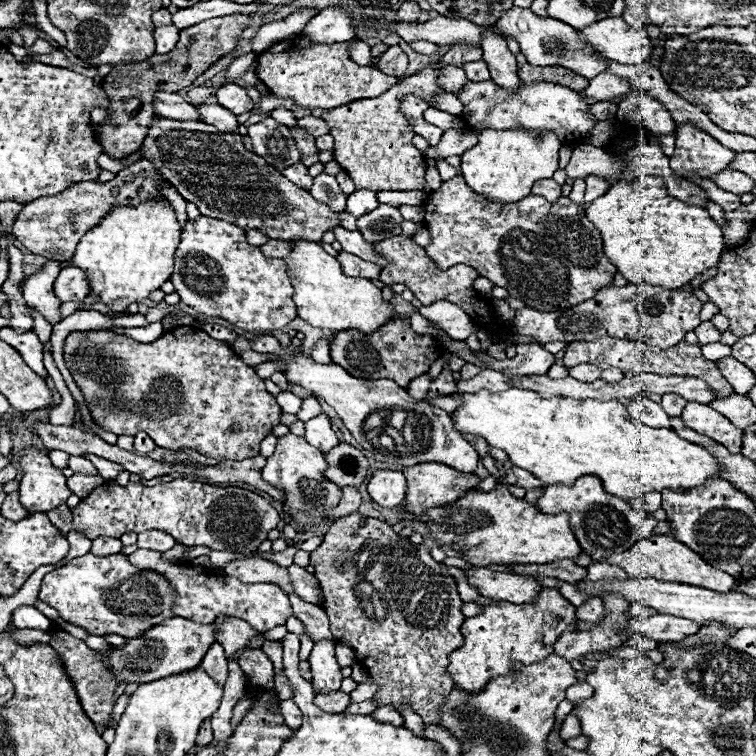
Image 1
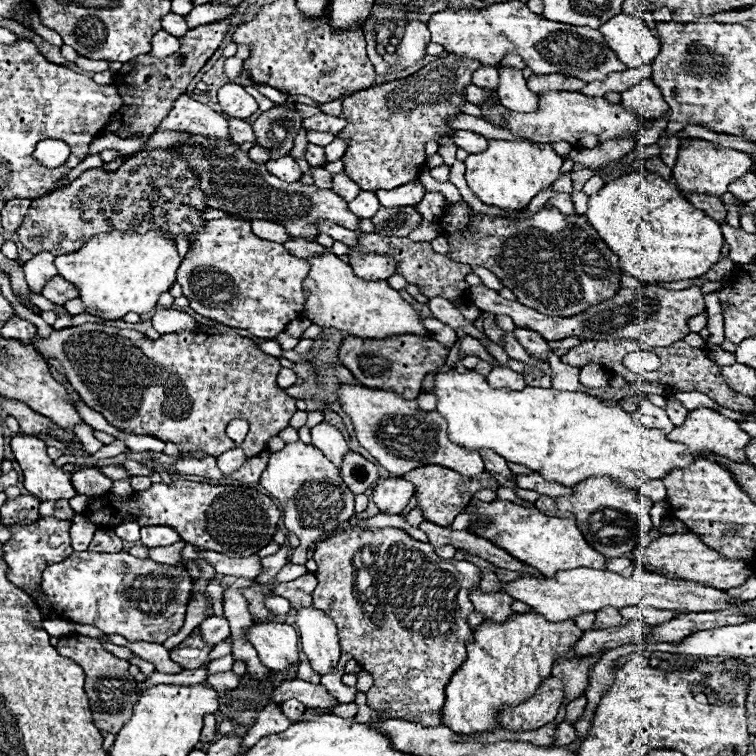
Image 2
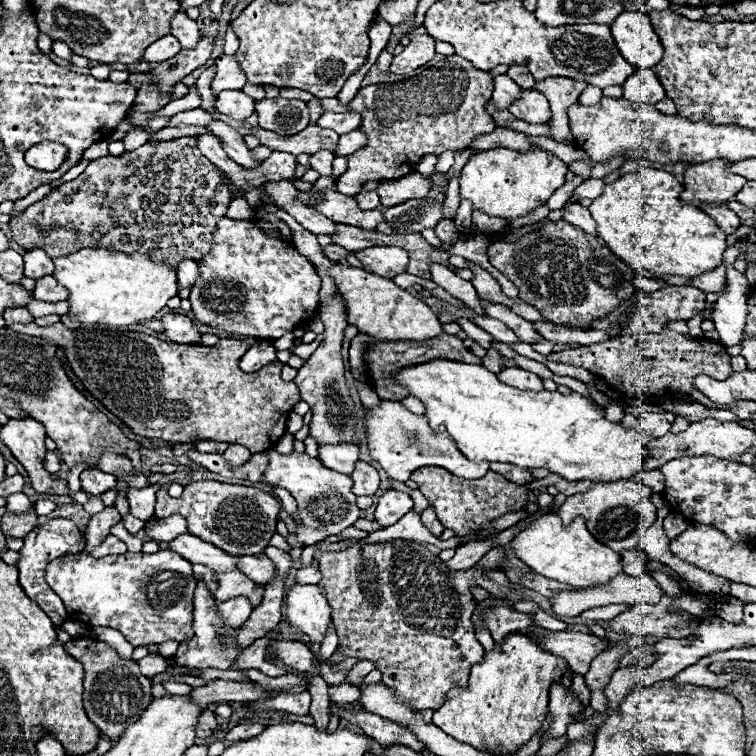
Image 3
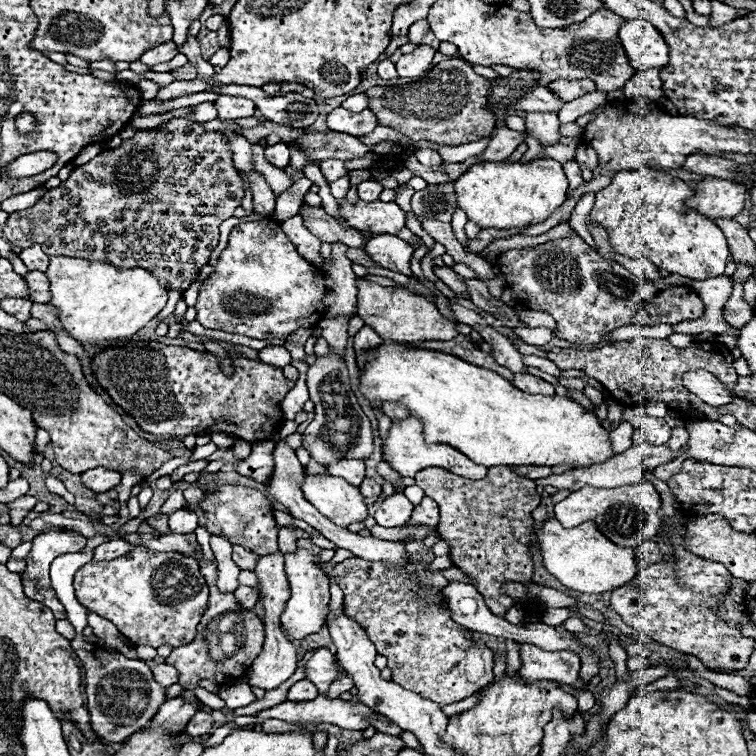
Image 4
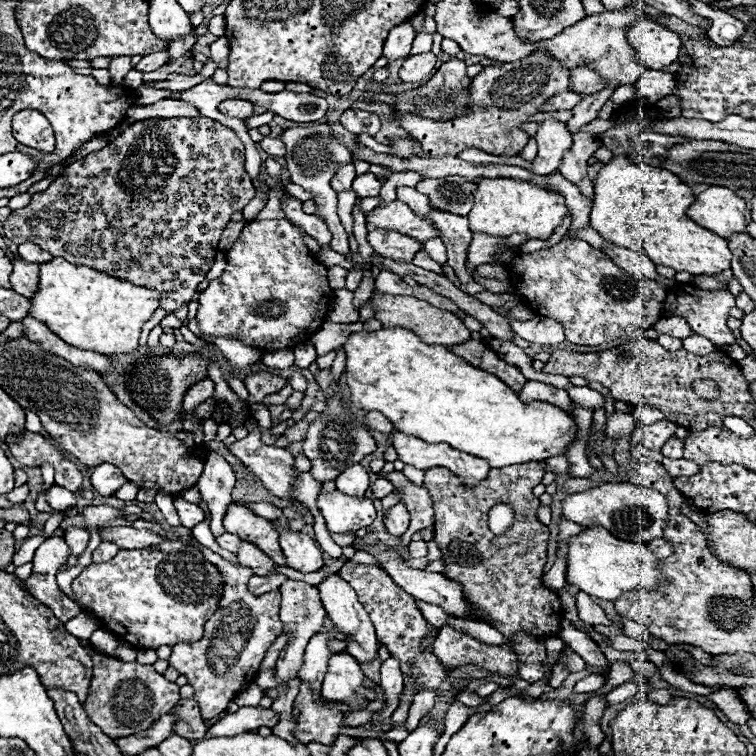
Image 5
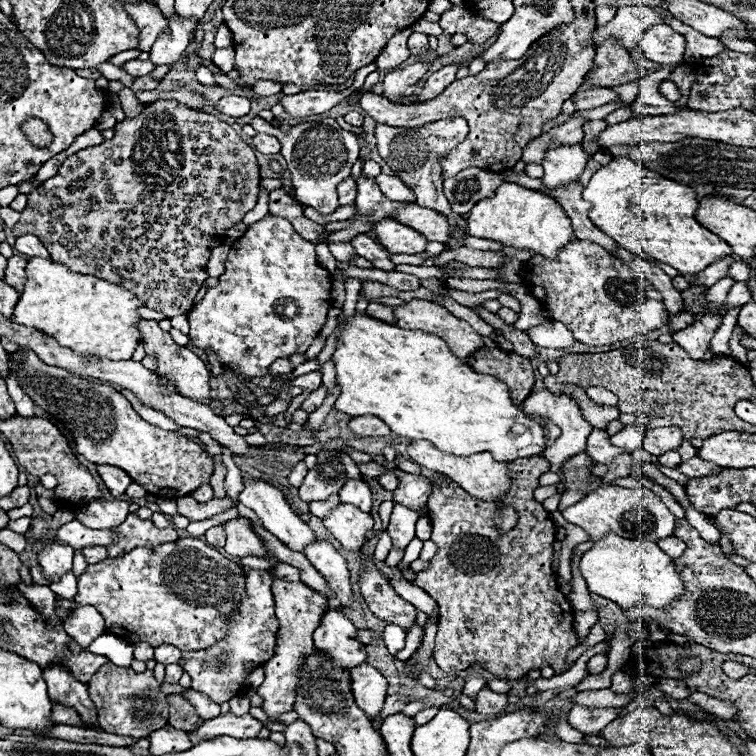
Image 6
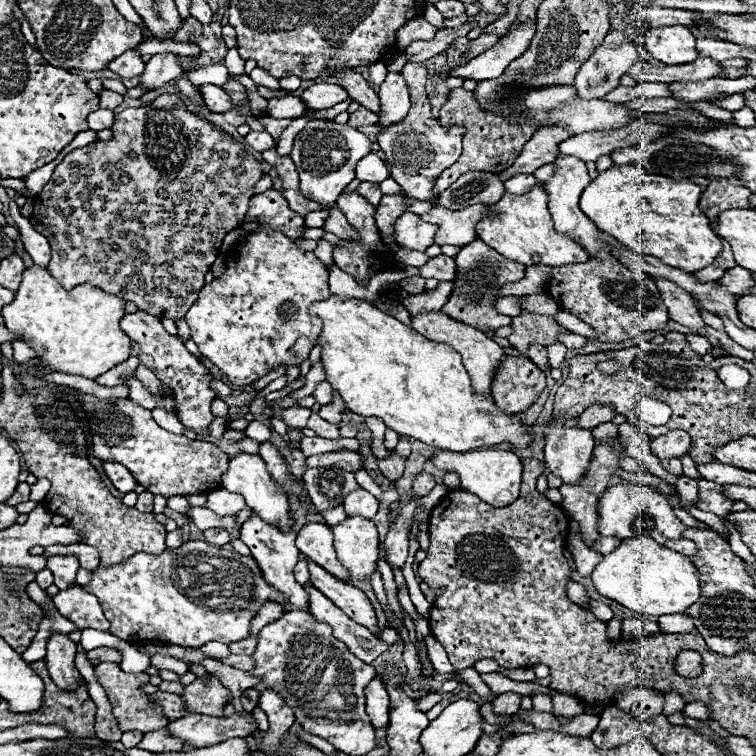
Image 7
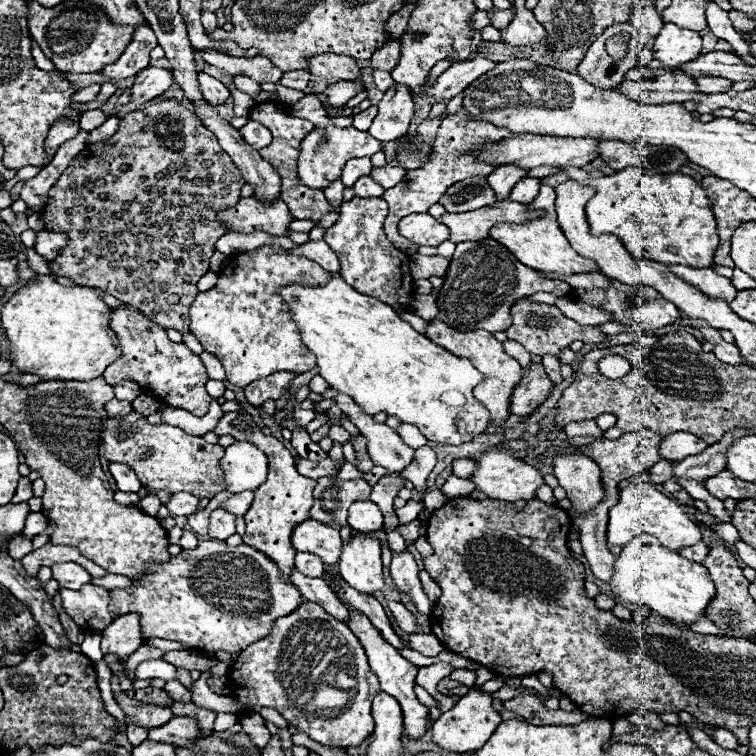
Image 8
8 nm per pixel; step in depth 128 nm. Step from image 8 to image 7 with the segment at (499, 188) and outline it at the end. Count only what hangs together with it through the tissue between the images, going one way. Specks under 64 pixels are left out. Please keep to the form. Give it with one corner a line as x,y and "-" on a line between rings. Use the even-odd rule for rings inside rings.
544,126
536,130
536,134
526,142
522,148
522,154
516,158
516,162
500,174
502,180
508,180
510,176
522,172
522,174
532,174
536,168
550,164
556,160
560,142
568,140
572,134
562,128
562,126

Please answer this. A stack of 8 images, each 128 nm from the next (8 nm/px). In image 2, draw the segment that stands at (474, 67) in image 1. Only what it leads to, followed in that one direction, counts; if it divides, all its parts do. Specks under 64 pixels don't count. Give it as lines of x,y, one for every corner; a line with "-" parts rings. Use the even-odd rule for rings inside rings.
482,64
478,70
472,72
472,84
496,90
496,86
498,86
498,70
494,66
484,66

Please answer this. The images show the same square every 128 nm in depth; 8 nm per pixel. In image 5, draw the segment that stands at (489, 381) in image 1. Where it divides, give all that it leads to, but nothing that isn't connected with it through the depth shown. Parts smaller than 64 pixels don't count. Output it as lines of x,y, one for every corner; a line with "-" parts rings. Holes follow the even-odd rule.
528,380
524,384
524,388
520,390
520,398
522,400
542,400
542,402
552,402
568,412
570,410
570,398
564,390
560,388
554,388
554,386
548,386
544,382
536,382
536,380

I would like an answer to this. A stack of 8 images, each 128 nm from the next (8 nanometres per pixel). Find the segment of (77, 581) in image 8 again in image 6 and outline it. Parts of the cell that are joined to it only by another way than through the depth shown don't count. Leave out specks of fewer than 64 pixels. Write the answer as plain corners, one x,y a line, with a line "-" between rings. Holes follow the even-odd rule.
48,540
44,548
38,552
38,564
48,578
48,582
56,582
62,574
72,570
72,556
74,548
64,546
56,540

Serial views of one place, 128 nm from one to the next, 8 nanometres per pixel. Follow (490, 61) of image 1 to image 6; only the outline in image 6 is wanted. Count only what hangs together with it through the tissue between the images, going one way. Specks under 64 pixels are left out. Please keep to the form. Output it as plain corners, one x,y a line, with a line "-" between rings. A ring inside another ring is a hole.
550,144
542,162
544,168
542,182
548,188
576,182
584,170
584,164
586,164
586,154
580,144
574,146

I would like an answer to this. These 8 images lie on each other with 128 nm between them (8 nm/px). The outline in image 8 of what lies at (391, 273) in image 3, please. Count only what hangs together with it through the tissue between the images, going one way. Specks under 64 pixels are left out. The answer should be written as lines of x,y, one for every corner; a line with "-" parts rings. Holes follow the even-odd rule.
426,212
408,214
406,218
400,220
398,230
404,238
412,240
418,246
438,246
450,236
450,230
444,224
436,222
436,218
432,218

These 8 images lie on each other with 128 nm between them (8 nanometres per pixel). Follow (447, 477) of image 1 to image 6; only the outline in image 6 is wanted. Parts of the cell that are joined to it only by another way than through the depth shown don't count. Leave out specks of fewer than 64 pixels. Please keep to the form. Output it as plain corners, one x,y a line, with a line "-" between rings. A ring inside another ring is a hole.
532,456
528,460
520,458
516,462
508,462
508,470
512,480
510,490
504,496
504,504
518,512
518,526
504,536
498,536
494,530
494,502
472,498
444,474
438,474
432,480
428,510
432,522
432,540
438,544
438,552
430,560
430,568
418,572
416,586
428,592
440,606
434,660
444,672
466,670
472,664
482,664
484,670
504,676
506,680
518,680
530,670
538,670
542,666
552,666
556,672
560,672
564,668
568,650
576,646
572,606
560,592
556,574
552,570
552,542
556,526
550,520
550,512
546,512
542,504
534,500
538,478
550,470
550,462
544,456

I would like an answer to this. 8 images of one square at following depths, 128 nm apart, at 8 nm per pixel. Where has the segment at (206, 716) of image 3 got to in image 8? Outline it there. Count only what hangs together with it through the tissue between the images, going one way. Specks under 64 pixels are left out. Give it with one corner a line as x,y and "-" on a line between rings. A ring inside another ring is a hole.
148,686
144,690
130,690
128,696
134,698
134,700
156,704
156,706
170,706
174,702
174,698
168,692
164,692
160,688
152,688
152,686

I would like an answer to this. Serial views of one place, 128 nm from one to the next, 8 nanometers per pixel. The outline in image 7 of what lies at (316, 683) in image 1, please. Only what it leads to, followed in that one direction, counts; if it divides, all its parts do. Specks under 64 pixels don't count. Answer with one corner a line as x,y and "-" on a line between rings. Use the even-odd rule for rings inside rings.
238,454
238,456
232,456
230,458
230,468
222,476
222,488
232,490
234,494
244,496
246,506
252,508
270,526
276,526
282,532
290,532
292,530
290,502
288,502
286,494
280,490
280,486
268,474
266,464
264,464
264,460
260,456
254,456
254,454

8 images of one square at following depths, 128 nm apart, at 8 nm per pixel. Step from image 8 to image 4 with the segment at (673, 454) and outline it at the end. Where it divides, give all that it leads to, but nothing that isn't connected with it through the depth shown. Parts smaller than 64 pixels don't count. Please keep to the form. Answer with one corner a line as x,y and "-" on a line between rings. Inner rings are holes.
644,416
642,420
642,430
646,432
646,438
650,444
658,446
668,442
672,428
666,424
664,418
654,418
654,416

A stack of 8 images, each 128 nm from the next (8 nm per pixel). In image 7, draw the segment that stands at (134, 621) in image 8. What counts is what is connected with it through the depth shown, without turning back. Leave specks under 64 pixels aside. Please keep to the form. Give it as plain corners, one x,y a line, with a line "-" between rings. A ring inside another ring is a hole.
96,648
96,650
86,652
86,660
92,666
98,666
100,662
120,662
122,656
116,650
112,650
112,648

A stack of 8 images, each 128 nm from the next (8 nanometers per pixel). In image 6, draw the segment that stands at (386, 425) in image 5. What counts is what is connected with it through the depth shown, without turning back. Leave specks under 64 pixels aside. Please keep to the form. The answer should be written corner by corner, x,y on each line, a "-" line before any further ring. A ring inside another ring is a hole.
356,416
350,420
350,430
358,436
388,436
388,426
376,416

